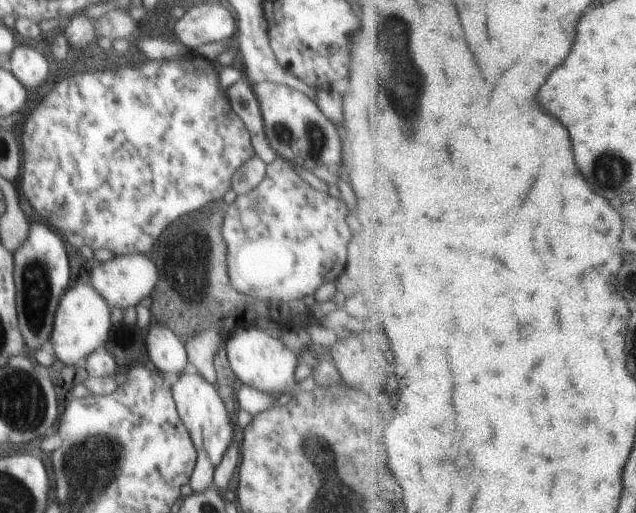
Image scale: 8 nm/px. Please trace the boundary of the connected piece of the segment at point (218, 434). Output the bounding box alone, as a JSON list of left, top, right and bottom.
[171,368,234,492]

